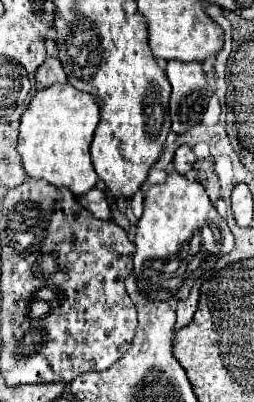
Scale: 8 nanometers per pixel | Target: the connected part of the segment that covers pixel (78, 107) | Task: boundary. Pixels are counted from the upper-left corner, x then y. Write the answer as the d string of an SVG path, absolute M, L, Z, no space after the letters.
M51 85L35 93L27 111L21 117L19 145L25 173L33 179L45 179L59 189L69 189L73 195L91 191L99 177L93 169L89 145L99 123L99 105L93 95L75 89L73 85Z

